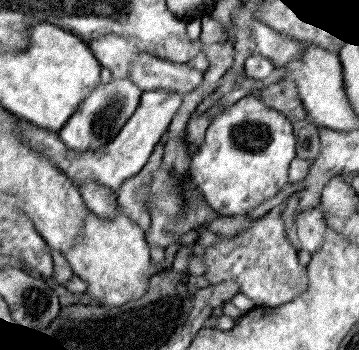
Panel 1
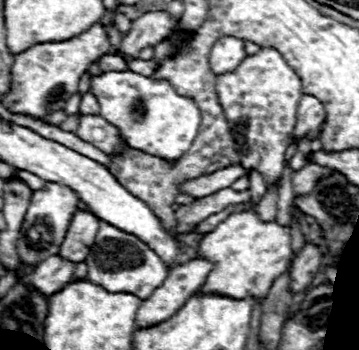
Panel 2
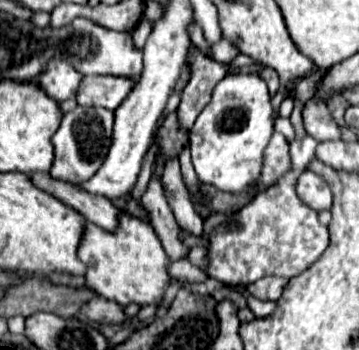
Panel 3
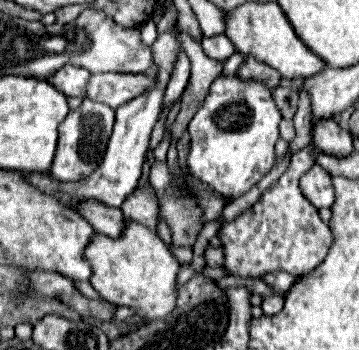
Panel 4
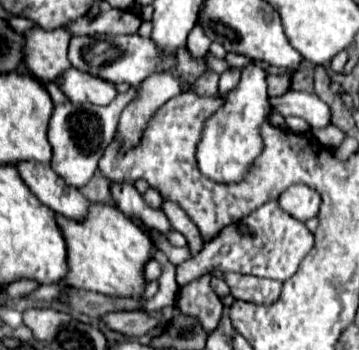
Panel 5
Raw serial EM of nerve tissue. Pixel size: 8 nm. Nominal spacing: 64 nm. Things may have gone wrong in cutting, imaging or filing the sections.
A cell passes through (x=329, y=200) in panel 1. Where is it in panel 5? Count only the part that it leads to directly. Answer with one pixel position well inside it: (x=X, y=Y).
(x=307, y=105)

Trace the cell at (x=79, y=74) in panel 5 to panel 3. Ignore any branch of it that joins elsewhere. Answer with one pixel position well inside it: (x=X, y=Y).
(x=103, y=91)

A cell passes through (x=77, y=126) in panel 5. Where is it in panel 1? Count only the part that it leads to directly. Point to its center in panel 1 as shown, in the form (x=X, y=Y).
(x=97, y=123)

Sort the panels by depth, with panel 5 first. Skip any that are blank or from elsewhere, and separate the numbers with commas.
5, 2, 3, 4, 1

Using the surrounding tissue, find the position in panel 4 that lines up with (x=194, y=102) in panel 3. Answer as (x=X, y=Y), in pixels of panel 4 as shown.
(x=194, y=101)

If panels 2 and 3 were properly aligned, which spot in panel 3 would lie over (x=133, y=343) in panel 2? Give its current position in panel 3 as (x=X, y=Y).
(x=5, y=169)

